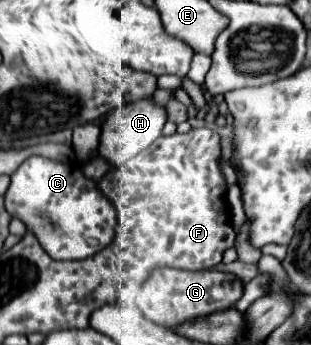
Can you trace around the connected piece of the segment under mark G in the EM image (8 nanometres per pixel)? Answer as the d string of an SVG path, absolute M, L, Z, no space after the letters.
M155 269L151 277L141 285L135 299L143 315L163 327L175 329L189 319L199 319L217 311L233 307L243 297L243 285L239 279L233 279L231 273L221 271L183 271L183 269Z

